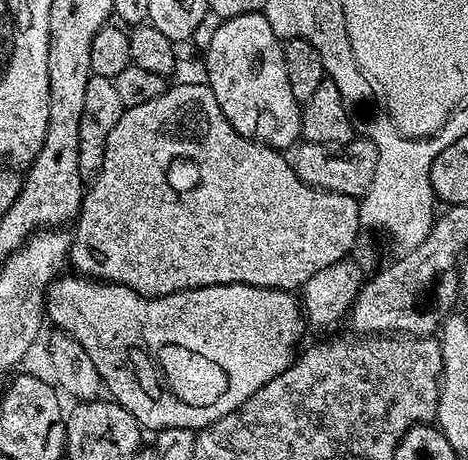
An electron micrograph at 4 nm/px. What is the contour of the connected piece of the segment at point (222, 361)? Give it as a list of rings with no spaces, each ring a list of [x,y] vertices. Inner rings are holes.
[[[71,277],[57,278],[48,289],[47,321],[82,344],[94,360],[101,383],[112,393],[111,401],[126,408],[149,432],[166,428],[199,432],[205,426],[213,426],[292,365],[298,354],[296,345],[306,331],[301,299],[290,290],[226,284],[183,290],[161,298],[143,298],[138,292],[113,282]]]

